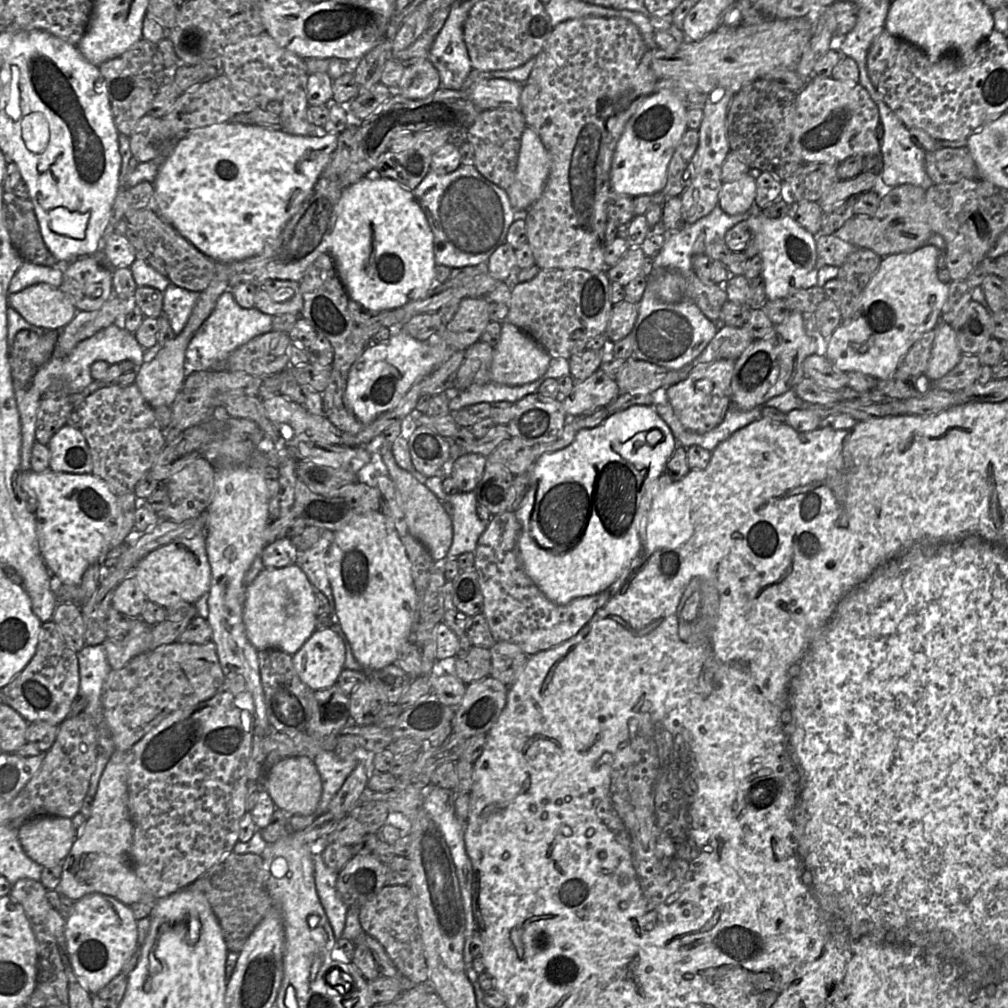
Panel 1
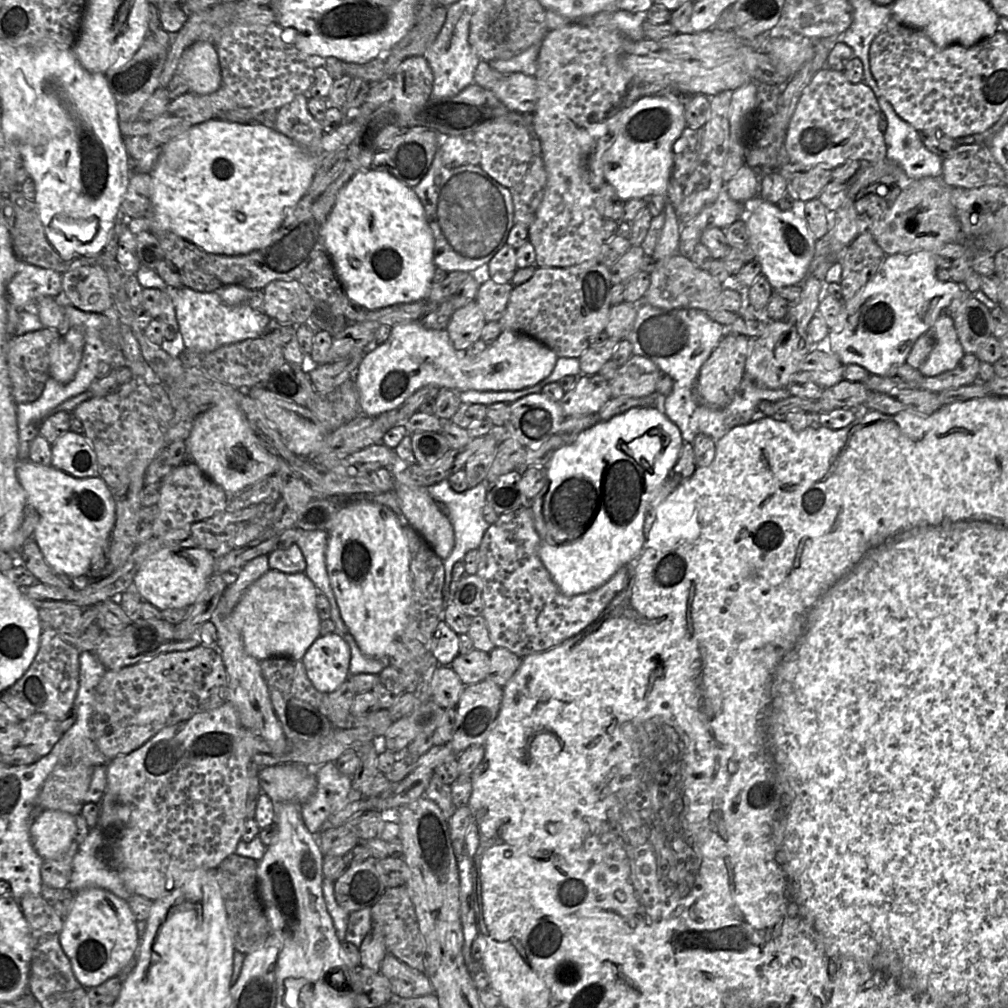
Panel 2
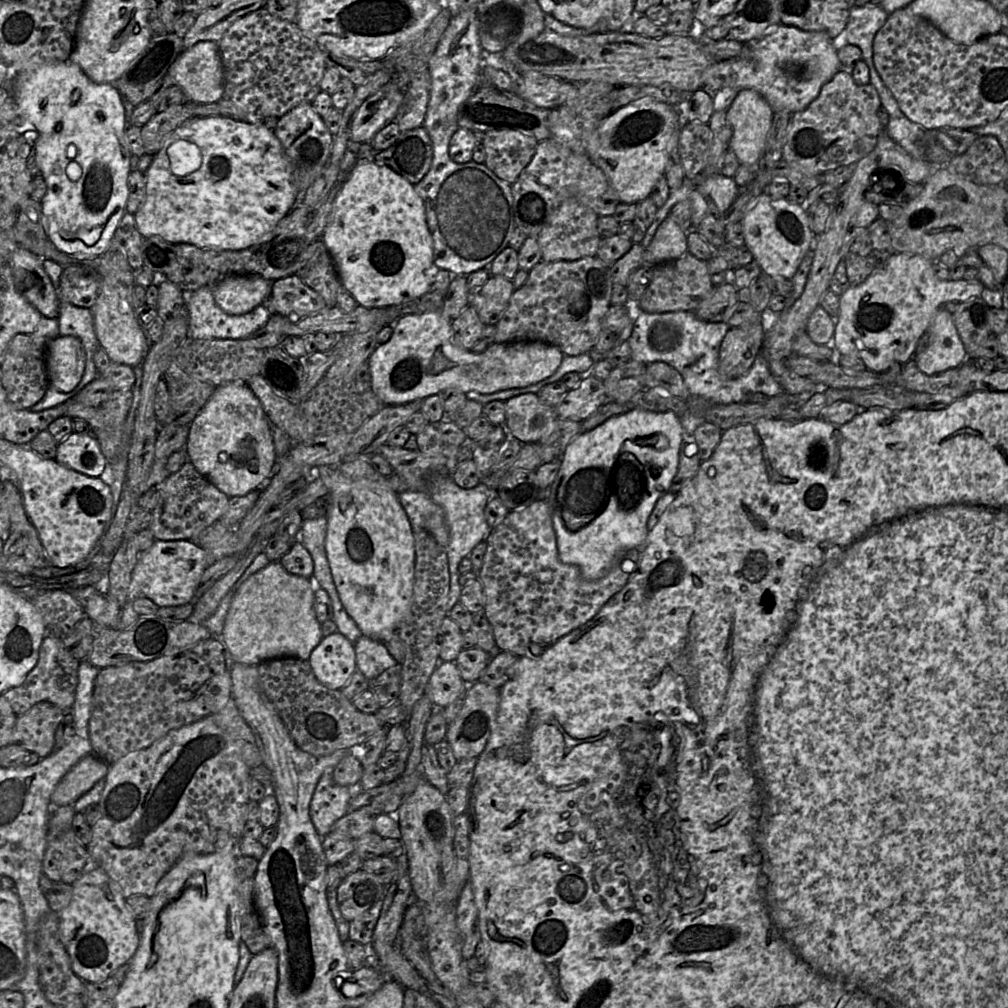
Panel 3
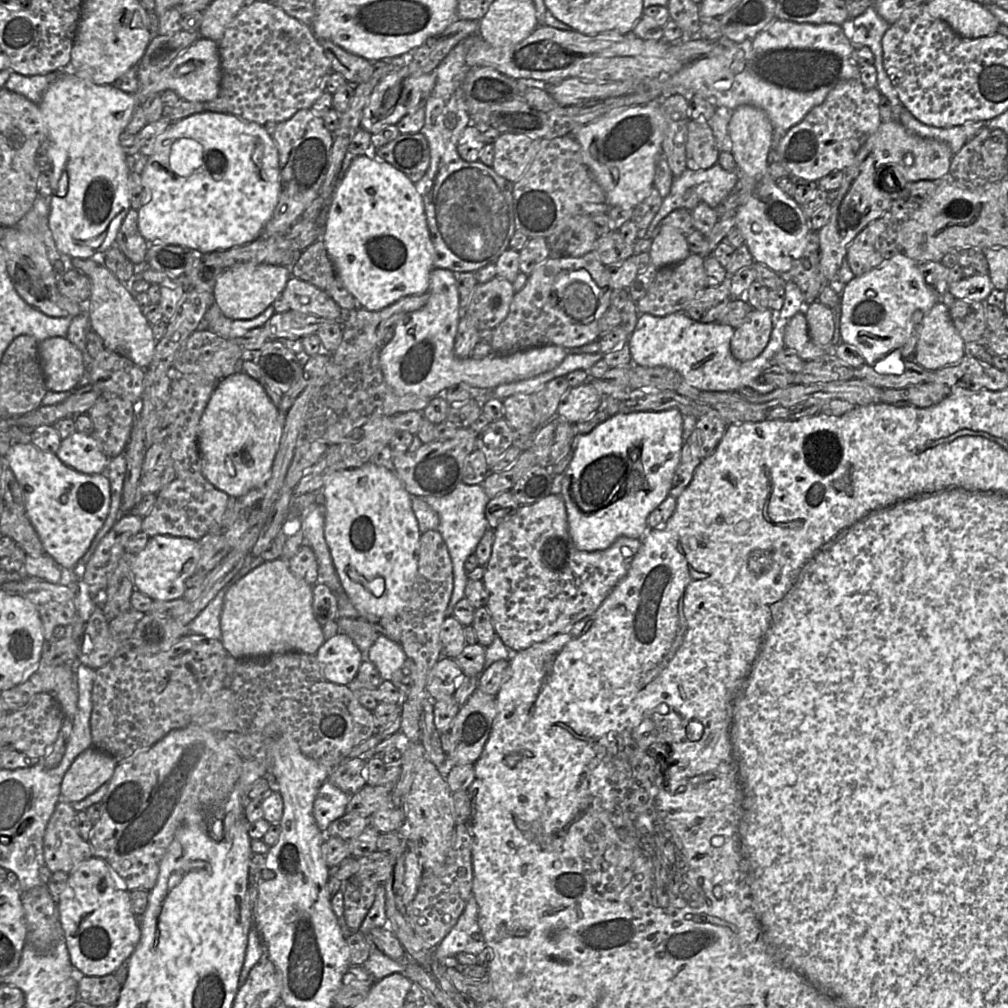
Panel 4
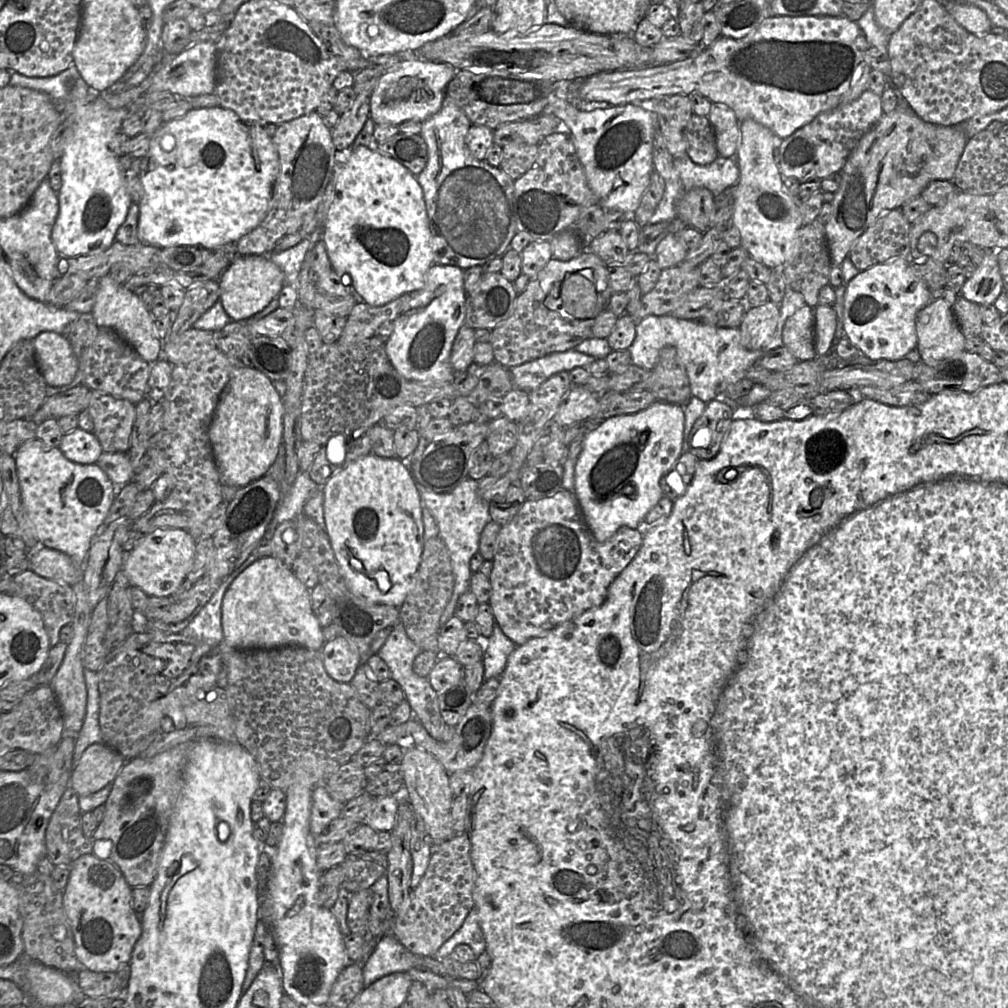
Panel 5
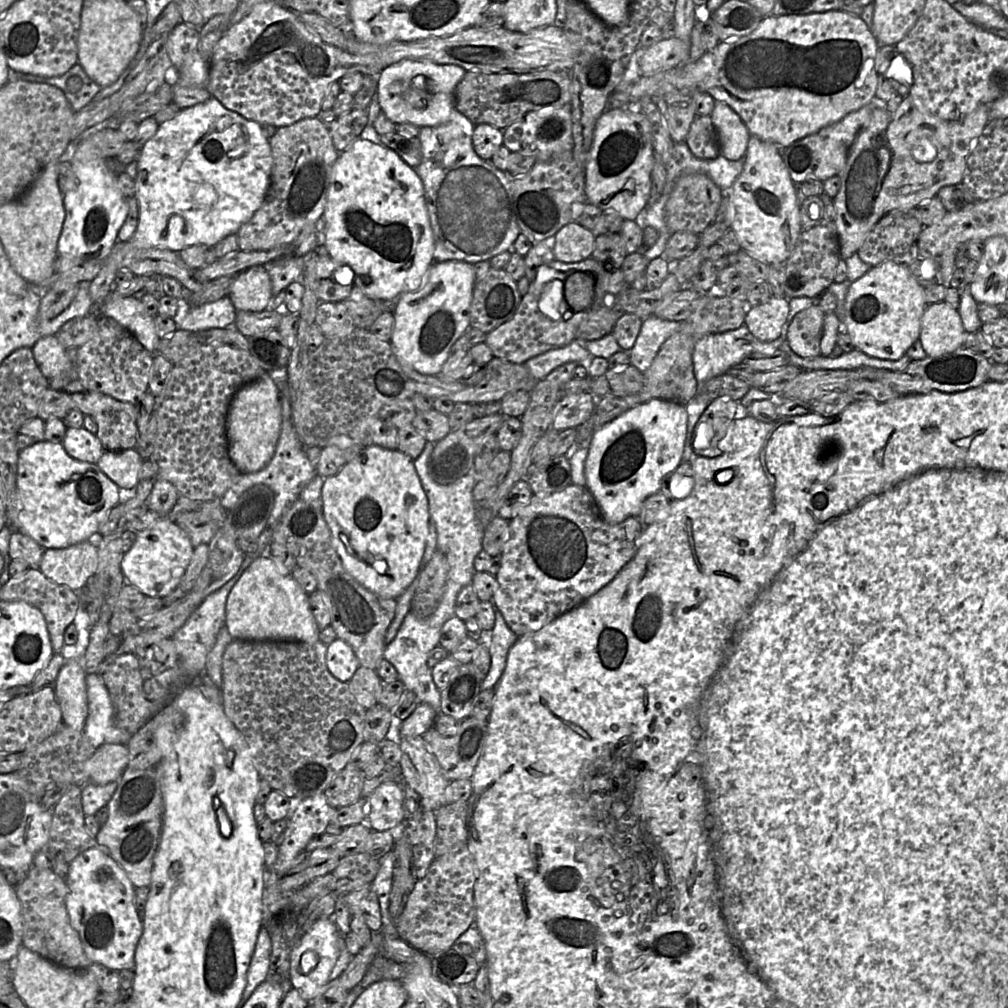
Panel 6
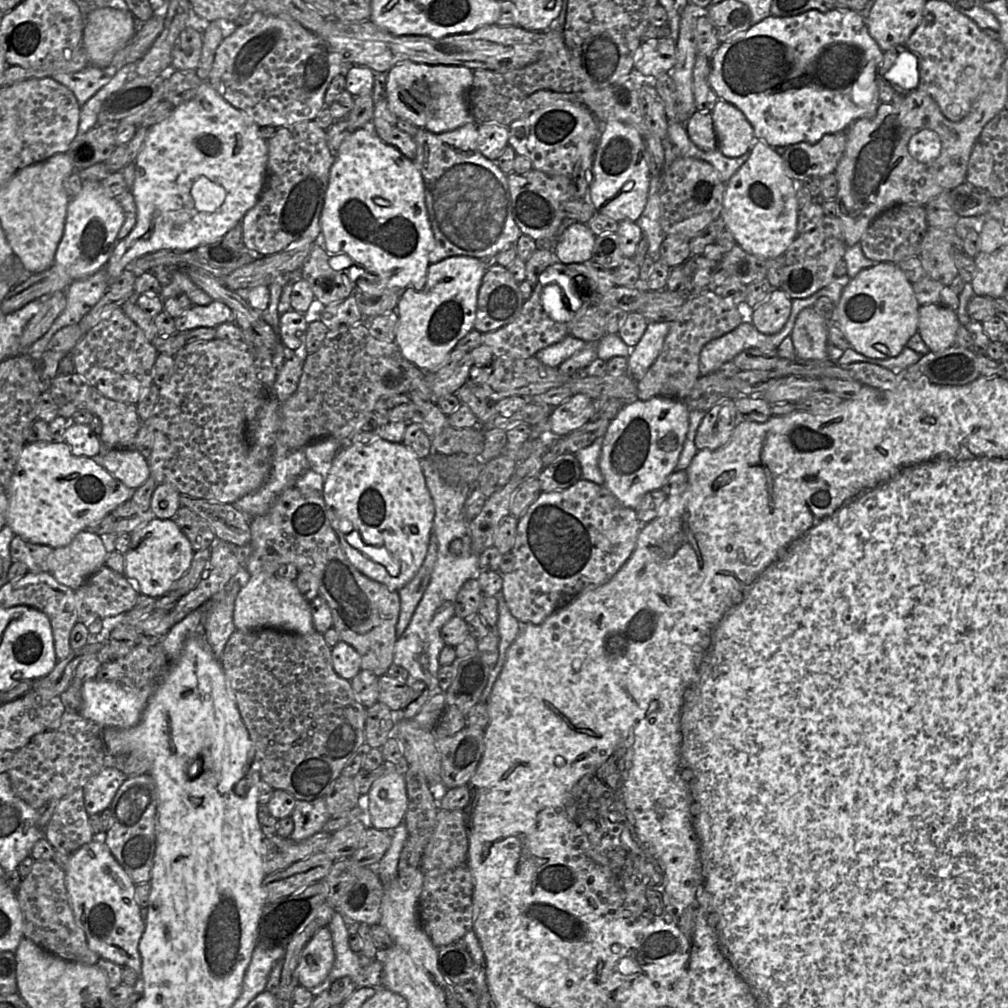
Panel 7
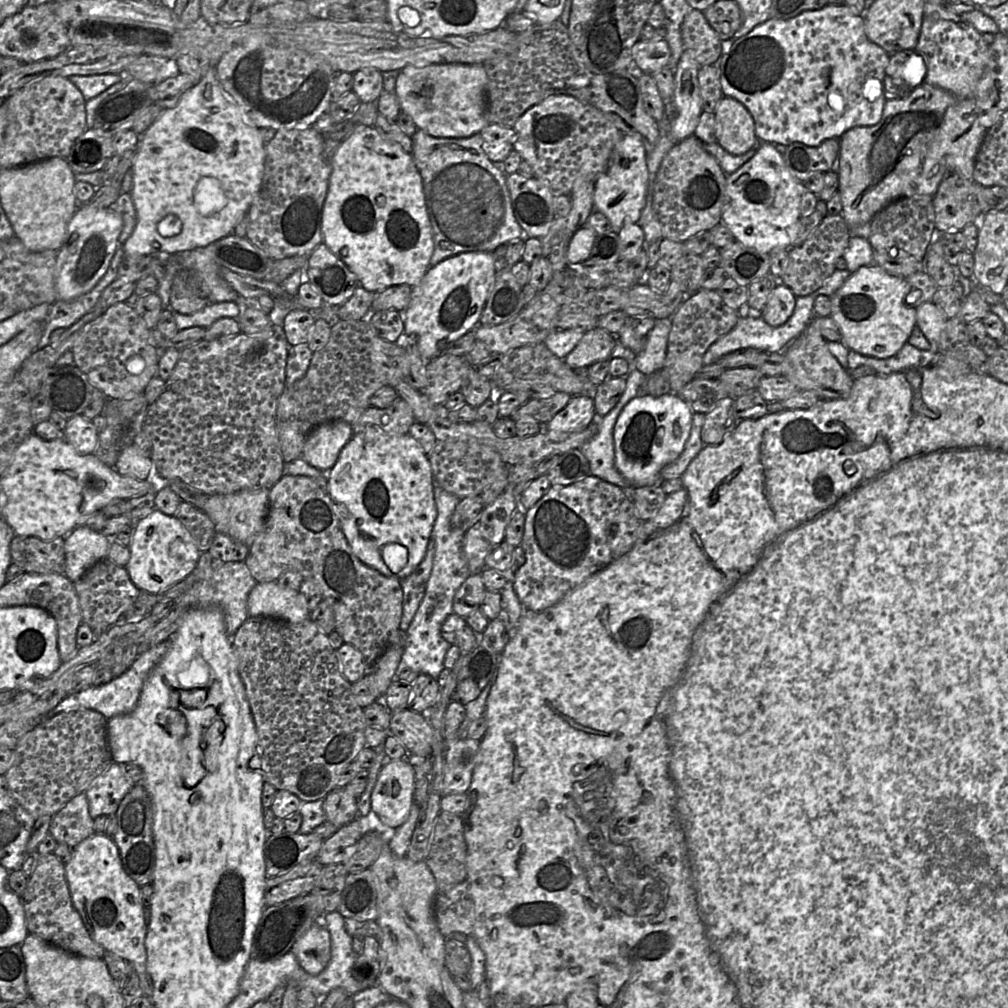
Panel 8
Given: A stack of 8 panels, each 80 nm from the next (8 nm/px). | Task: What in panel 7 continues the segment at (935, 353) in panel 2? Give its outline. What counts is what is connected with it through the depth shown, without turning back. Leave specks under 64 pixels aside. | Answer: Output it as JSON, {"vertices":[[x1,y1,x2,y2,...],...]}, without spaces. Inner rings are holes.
{"vertices":[[941,303,920,306,919,333,931,352,939,352,954,345,960,326,954,310]]}

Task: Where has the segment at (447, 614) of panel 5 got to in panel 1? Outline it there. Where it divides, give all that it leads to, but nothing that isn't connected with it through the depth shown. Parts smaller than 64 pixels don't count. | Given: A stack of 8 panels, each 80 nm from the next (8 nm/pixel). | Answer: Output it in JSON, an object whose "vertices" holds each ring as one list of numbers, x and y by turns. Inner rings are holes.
{"vertices":[[444,471,439,475,428,477,425,479,425,485,432,491,441,502,450,502,453,506,453,541,444,559,444,564,448,559,458,559,458,557,466,552,475,552,478,541,482,534,486,531,489,521,479,518,477,513,478,498,475,491,460,492,454,495,448,495,443,489]]}

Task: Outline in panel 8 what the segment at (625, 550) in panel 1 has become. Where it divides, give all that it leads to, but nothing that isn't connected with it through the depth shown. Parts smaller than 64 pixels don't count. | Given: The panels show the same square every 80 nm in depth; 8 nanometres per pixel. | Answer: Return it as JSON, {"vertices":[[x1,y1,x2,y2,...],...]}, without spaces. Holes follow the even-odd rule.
{"vertices":[[640,393,620,413,614,427,615,466,633,487,661,486,660,472,683,452,692,428,693,412,676,393,651,396]]}

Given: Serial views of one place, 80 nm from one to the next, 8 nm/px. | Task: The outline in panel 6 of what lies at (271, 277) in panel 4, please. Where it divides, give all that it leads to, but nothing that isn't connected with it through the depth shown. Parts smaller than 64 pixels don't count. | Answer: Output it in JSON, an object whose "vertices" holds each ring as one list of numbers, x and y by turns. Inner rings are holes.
{"vertices":[[265,265,252,266,238,273,228,294,236,311,250,312,266,310,272,296,271,279]]}

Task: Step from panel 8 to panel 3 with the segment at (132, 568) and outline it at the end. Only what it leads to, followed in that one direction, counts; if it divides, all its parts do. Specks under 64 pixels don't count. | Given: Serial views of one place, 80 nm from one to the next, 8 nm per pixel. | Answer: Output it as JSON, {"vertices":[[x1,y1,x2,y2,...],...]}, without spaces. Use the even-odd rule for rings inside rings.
{"vertices":[[155,540,152,546,140,552,132,571,129,600,139,595,149,598,158,607,180,606,195,600,201,577,210,565,208,552,190,540]]}

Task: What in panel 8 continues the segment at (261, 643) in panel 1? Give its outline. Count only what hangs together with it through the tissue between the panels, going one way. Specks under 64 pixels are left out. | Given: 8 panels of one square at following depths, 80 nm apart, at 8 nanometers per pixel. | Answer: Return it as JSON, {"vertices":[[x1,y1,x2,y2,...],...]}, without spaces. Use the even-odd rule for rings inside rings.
{"vertices":[[278,582,257,583,249,593,247,611,249,618,266,617,295,624,308,620,311,613,306,599,299,591,284,588]]}

